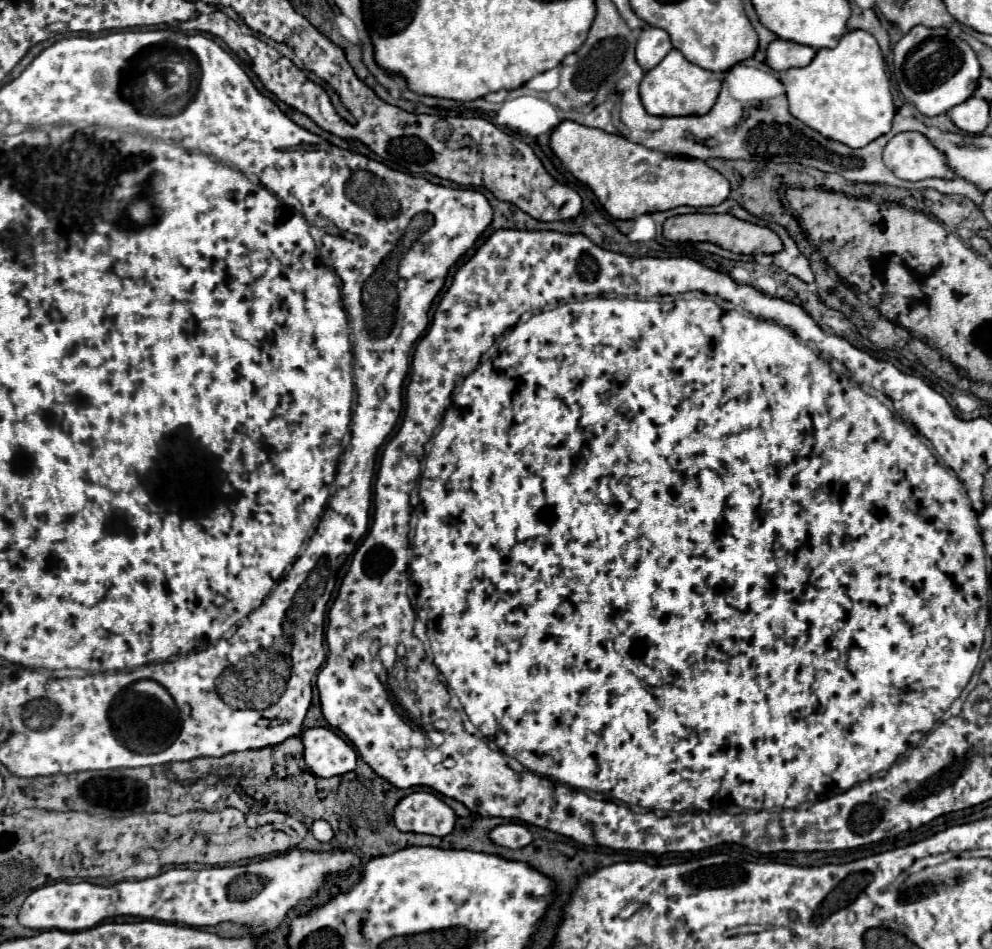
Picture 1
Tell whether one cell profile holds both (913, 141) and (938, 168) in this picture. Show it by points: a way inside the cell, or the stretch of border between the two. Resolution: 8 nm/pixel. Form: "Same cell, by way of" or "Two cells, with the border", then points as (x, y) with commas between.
Same cell, by way of (927, 155)

